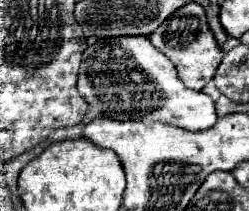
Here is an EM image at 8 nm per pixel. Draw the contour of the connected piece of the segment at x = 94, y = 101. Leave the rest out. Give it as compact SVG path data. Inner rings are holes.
M147 36L107 38L87 46L81 60L77 88L89 106L97 108L103 116L119 120L143 120L153 116L155 122L187 130L207 130L217 122L213 100L203 92L187 88L179 80L177 68L171 60L167 60Z

